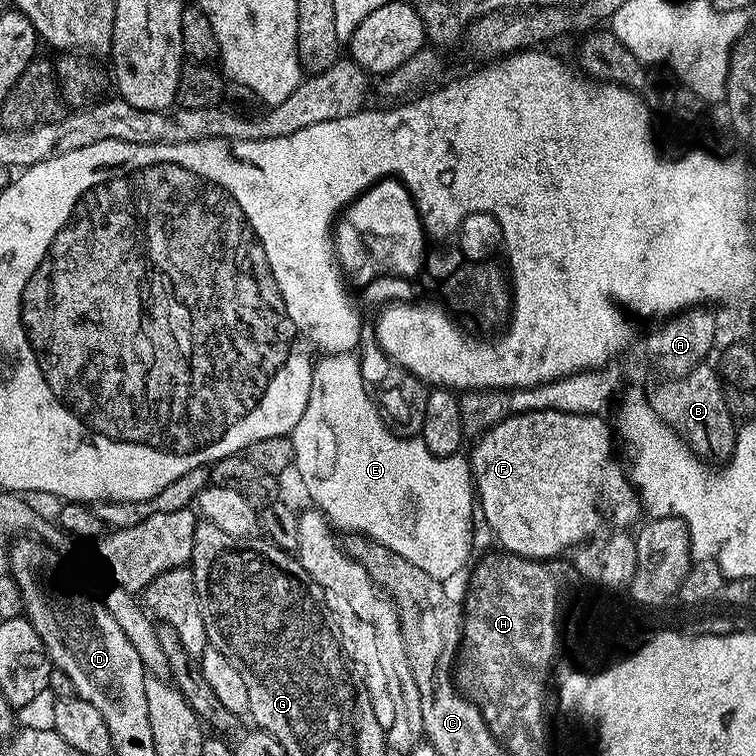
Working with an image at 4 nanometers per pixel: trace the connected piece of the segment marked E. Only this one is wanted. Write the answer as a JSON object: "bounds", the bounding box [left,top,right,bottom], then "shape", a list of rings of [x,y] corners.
{"bounds":[290,352,474,582],"shape":[[[352,352],[324,354],[313,363],[310,398],[302,418],[292,428],[290,439],[294,446],[294,472],[300,475],[312,499],[309,501],[328,517],[329,524],[345,528],[348,534],[367,536],[372,543],[402,554],[406,562],[414,562],[430,578],[441,582],[448,582],[451,576],[469,567],[473,559],[474,485],[468,456],[435,456],[419,436],[399,436],[393,432],[372,401],[367,384],[362,382],[360,361]]]}

